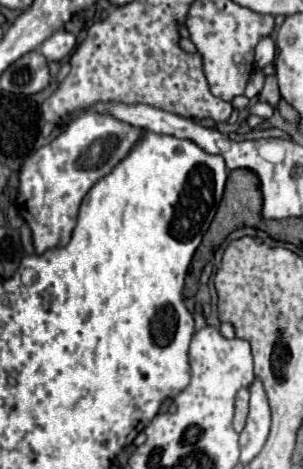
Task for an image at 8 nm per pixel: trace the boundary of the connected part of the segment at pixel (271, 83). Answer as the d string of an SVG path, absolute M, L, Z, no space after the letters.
M269 75L269 77L265 79L265 87L263 87L263 91L259 93L259 99L263 99L263 101L271 103L273 107L277 107L277 103L279 103L279 89L277 89L277 79L275 79L275 75Z

